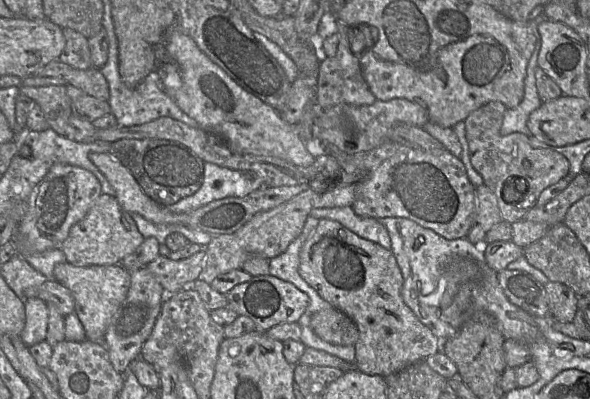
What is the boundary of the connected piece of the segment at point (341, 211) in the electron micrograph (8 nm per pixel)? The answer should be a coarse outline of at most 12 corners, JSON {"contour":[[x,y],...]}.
{"contour":[[351,206],[316,208],[310,216],[339,222],[391,250],[385,226]]}

